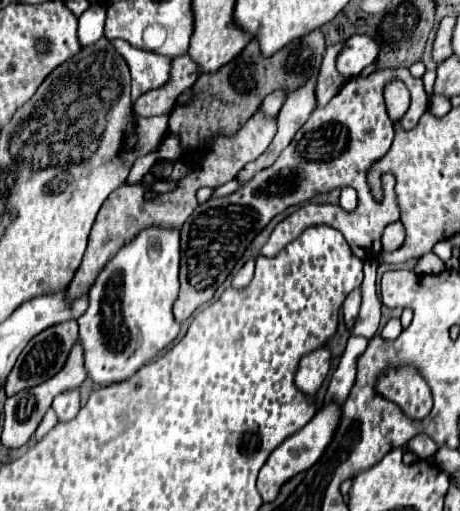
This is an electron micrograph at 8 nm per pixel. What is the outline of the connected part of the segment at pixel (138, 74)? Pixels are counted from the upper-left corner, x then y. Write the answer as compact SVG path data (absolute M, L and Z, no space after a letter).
M111 40L111 44L129 64L129 70L131 70L131 102L133 104L143 92L159 88L169 80L169 66L171 66L169 58L133 48L125 40Z

